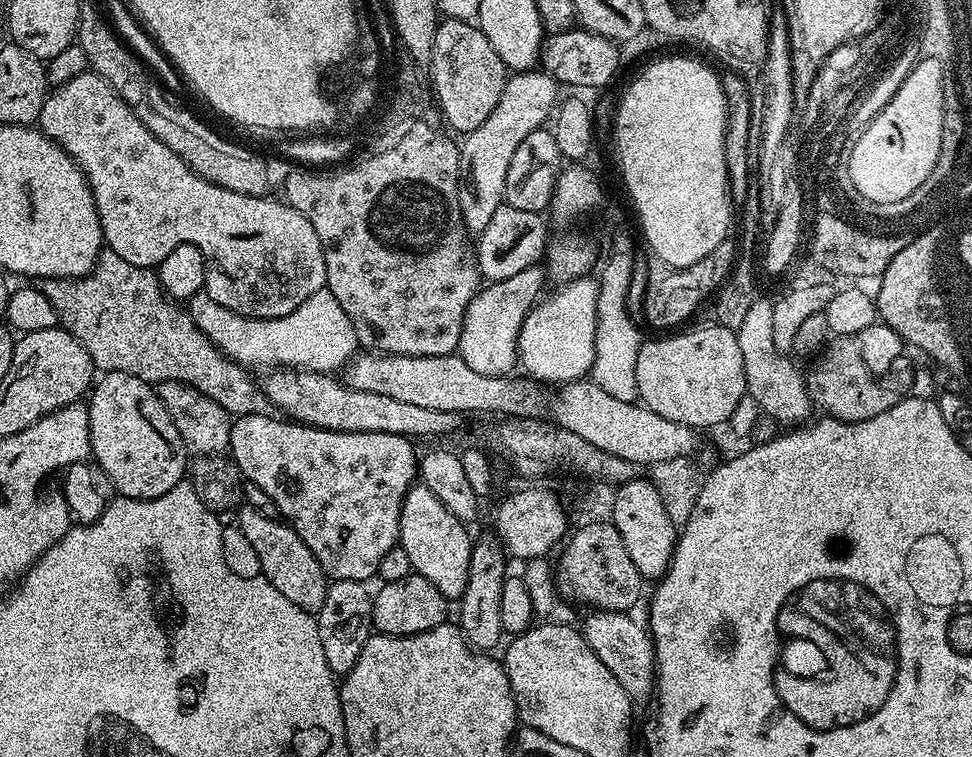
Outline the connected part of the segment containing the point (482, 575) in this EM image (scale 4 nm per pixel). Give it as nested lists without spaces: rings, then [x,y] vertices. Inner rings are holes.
[[[489,534],[481,540],[477,539],[472,545],[470,554],[470,570],[466,578],[466,590],[460,595],[460,620],[458,627],[463,632],[469,644],[477,650],[492,650],[499,642],[500,636],[505,635],[502,626],[502,586],[510,575],[509,557],[506,555],[504,545],[495,535]]]

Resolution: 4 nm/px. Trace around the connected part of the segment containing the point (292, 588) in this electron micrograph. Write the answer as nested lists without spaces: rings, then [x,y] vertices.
[[[244,506],[239,509],[239,530],[244,535],[245,542],[256,551],[256,560],[260,563],[261,568],[259,571],[265,580],[271,582],[274,590],[278,590],[278,594],[284,595],[285,598],[290,598],[290,602],[294,602],[294,606],[298,606],[302,612],[309,614],[319,612],[321,606],[326,602],[326,590],[330,581],[325,576],[322,566],[318,566],[318,558],[314,558],[314,554],[310,554],[310,546],[306,546],[306,542],[302,542],[302,538],[298,538],[298,534],[291,524],[283,519],[266,518],[266,514],[262,514],[262,510]]]

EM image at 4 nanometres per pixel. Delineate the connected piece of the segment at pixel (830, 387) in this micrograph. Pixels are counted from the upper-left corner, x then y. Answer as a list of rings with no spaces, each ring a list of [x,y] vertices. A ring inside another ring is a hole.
[[[832,336],[828,343],[824,345],[822,351],[811,361],[812,369],[807,369],[804,384],[808,387],[808,395],[813,403],[824,413],[830,410],[836,412],[854,412],[854,410],[864,410],[866,414],[838,414],[838,420],[842,421],[862,421],[872,418],[882,412],[882,408],[888,410],[888,404],[894,403],[892,392],[907,392],[909,396],[917,396],[920,392],[934,392],[934,382],[932,376],[926,369],[920,368],[915,372],[912,368],[896,366],[887,373],[885,380],[879,380],[879,375],[874,374],[873,369],[862,362],[859,343],[850,336]],[[850,392],[866,392],[866,396],[860,396],[856,402],[854,394]]]

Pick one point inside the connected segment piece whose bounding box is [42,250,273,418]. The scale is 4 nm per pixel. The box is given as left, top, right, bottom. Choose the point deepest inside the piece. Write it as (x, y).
(122, 315)

